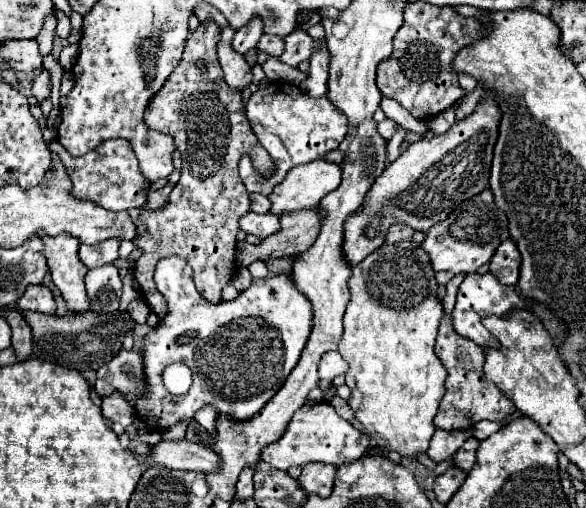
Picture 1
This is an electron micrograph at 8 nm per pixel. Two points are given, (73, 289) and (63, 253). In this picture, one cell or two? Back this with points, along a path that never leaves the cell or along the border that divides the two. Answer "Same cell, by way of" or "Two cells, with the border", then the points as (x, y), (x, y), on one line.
Same cell, by way of (75, 287)

